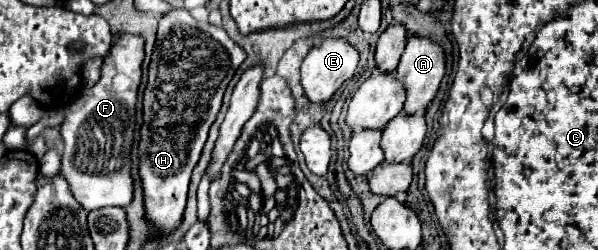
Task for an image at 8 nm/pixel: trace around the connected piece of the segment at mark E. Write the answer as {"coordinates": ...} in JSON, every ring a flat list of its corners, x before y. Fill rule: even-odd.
{"coordinates":[[324,39,318,47,312,47,302,63,302,87,312,103,326,103,336,89,348,81,358,65,358,51,346,39]]}

